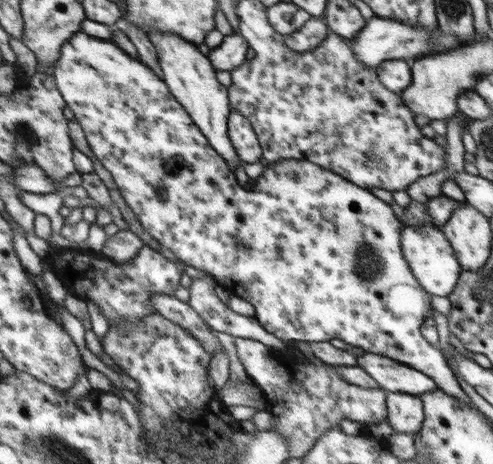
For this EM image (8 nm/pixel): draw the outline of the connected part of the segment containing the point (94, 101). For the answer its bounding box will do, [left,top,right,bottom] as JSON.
[54,30,476,407]

